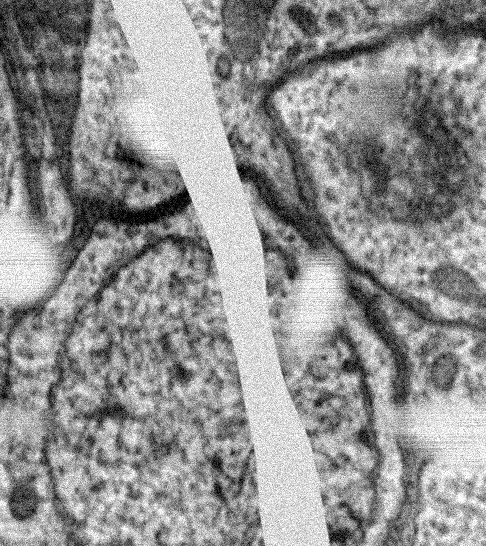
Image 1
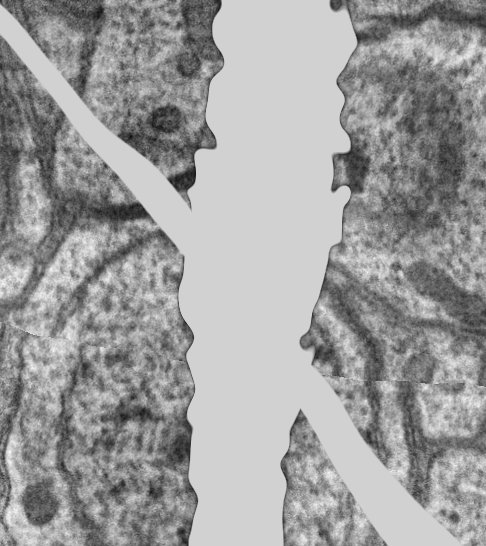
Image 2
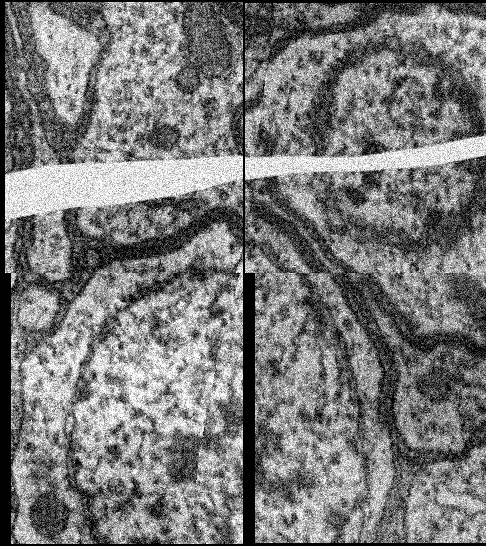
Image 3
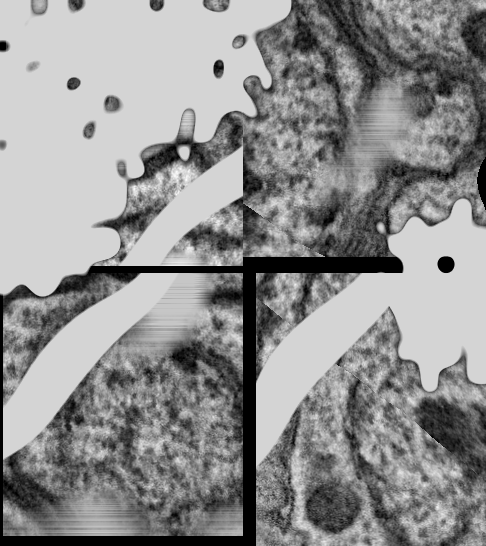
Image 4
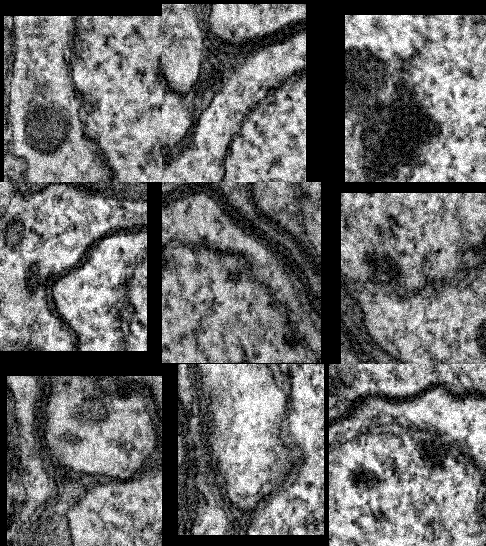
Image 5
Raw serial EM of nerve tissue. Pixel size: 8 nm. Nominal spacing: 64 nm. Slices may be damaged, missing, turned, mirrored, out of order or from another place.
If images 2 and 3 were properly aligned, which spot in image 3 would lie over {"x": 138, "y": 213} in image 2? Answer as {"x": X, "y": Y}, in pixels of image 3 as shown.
{"x": 169, "y": 245}

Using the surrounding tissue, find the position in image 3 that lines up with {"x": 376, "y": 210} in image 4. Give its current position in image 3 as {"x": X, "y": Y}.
{"x": 391, "y": 504}

